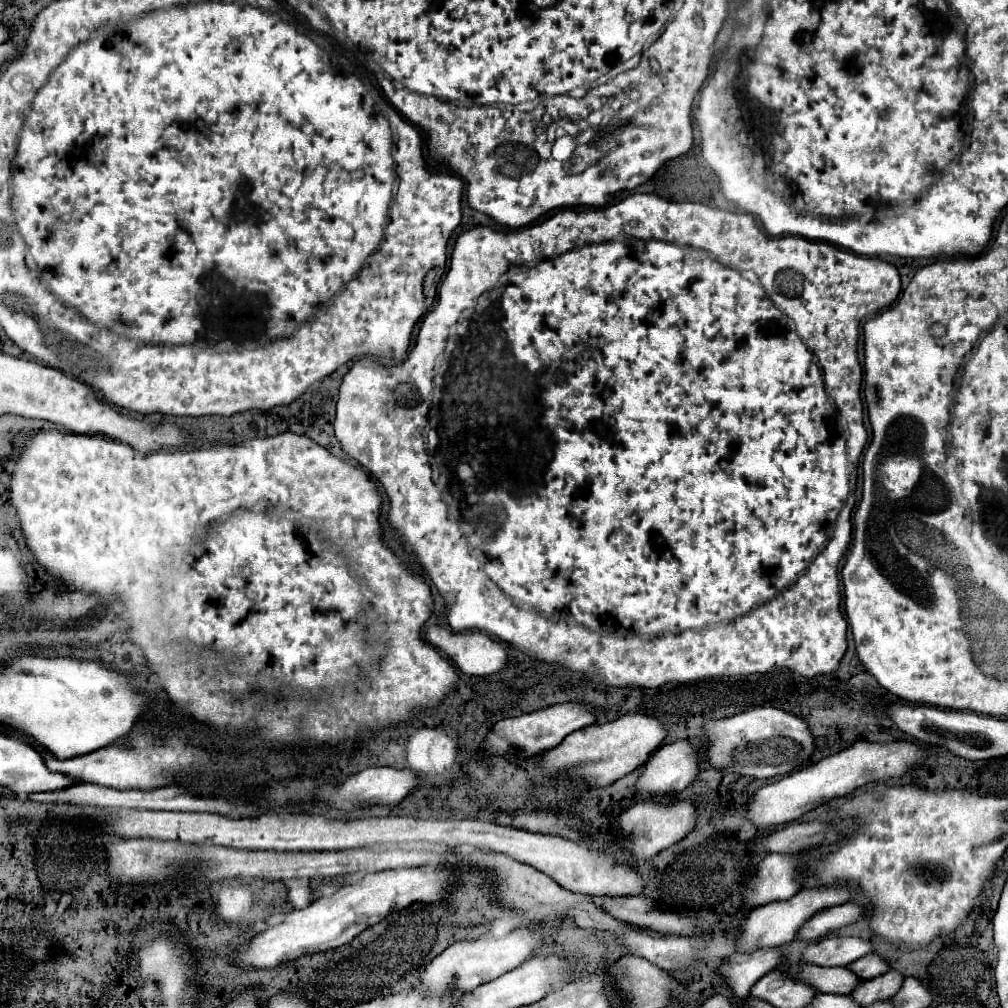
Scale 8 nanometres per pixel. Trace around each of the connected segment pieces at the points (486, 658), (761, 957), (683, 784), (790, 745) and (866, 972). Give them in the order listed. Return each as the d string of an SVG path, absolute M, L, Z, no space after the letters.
M430 625L424 631L424 639L434 645L436 649L444 651L444 655L450 657L450 661L464 673L470 677L486 677L486 675L494 675L498 671L502 671L504 667L508 667L508 653L506 653L506 645L502 645L500 641L490 639L488 635L480 633L480 631L460 631L454 633L450 629L444 629L440 625Z
M778 947L756 949L752 953L734 953L724 961L720 973L728 981L728 987L734 997L744 999L750 993L752 983L762 979L766 973L780 967L784 955Z
M682 739L662 745L652 753L636 787L650 793L678 793L692 785L698 779L698 773L698 747L688 739Z
M758 707L728 719L710 721L704 725L704 729L708 737L708 759L714 767L758 779L788 775L806 763L816 751L808 723L802 717L776 707Z
M872 953L866 957L860 957L856 963L848 965L850 971L854 971L856 975L860 975L862 979L872 979L878 975L884 975L886 971L890 971L890 963L886 959L882 959L880 955Z

